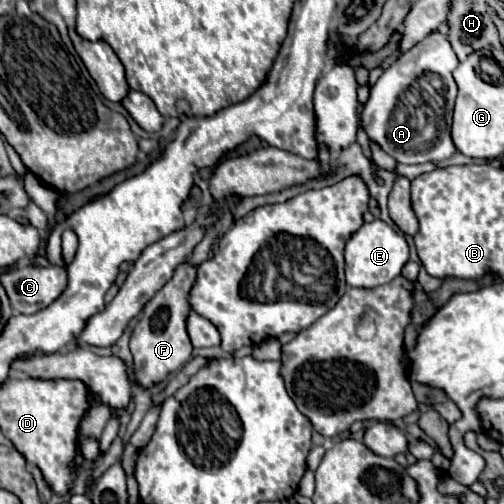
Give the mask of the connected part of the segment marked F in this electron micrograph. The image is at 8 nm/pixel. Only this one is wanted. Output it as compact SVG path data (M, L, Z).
M186 260L176 266L174 276L162 286L162 290L144 306L142 318L130 336L130 350L134 354L134 376L140 386L152 386L164 380L170 372L178 370L190 360L192 344L186 332L186 320L190 314L190 290L196 282L198 266Z

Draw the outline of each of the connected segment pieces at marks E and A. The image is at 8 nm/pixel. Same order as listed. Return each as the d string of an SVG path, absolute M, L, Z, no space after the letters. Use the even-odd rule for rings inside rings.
M374 220L364 224L348 242L346 242L346 282L354 288L378 288L392 282L402 274L404 264L408 262L408 244L402 234L394 232L386 222Z
M432 32L428 38L418 42L412 50L404 52L388 70L384 70L378 82L370 88L370 98L362 114L364 130L396 162L402 164L440 162L456 152L450 138L452 108L456 98L456 82L452 78L452 72L456 66L458 66L458 58L454 50L448 46L446 36ZM420 78L426 78L428 84L432 86L432 94L436 90L438 96L430 96L428 90L420 88L418 86ZM422 104L424 104L424 118L420 116Z

